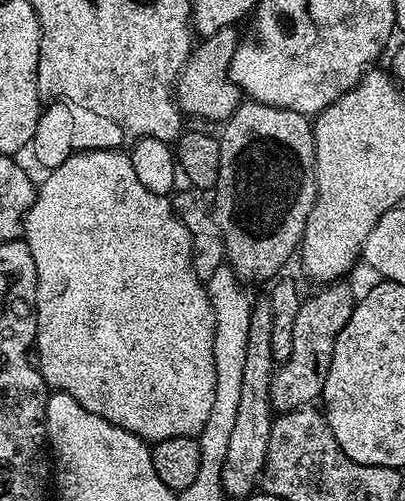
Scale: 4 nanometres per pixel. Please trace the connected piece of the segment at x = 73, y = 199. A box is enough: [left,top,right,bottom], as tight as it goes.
[22,149,216,444]

